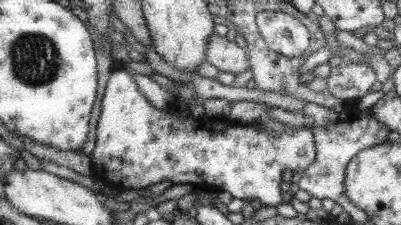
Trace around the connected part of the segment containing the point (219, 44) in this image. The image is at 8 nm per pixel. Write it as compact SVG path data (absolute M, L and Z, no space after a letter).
M218 34L211 35L206 49L207 61L220 72L239 75L250 70L250 56L236 42Z

